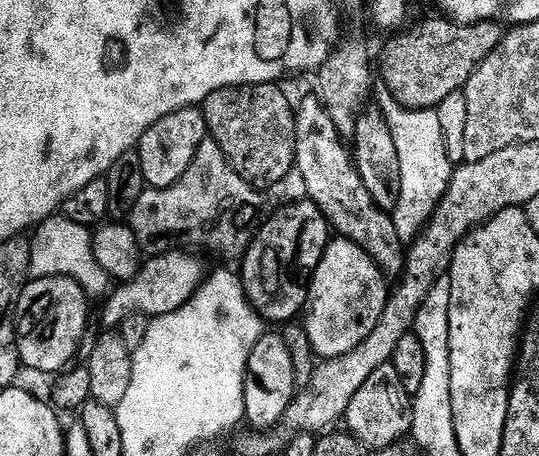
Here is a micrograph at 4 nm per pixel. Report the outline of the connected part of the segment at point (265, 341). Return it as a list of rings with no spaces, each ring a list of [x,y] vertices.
[[[266,333],[252,348],[244,377],[244,413],[253,430],[270,431],[274,425],[281,424],[298,391],[296,365],[287,343],[285,336]]]

